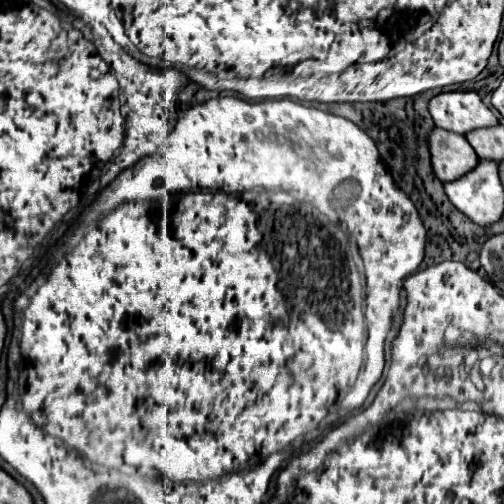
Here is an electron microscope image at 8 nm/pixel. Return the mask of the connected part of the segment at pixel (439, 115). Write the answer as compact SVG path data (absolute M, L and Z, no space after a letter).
M452 90L436 94L430 100L430 114L438 128L446 128L458 134L466 134L484 126L494 126L498 122L474 90Z

